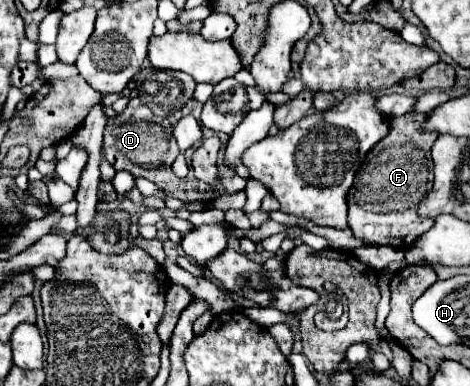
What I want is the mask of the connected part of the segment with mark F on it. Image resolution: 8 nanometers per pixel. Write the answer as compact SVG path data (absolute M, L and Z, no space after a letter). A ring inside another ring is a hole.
M402 114L390 120L390 132L366 156L356 172L356 182L348 192L348 226L352 234L372 246L392 246L406 250L422 236L434 220L420 218L416 196L426 196L432 190L432 160L430 148L438 134L422 132L424 114ZM364 182L364 186L362 186ZM394 210L394 212L372 212Z

